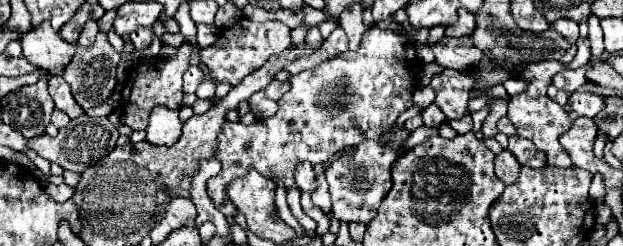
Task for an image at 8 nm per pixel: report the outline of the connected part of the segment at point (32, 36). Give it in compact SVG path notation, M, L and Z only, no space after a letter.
M49 22L25 32L19 42L27 60L37 68L47 68L51 76L63 72L77 48L75 44L63 42Z

